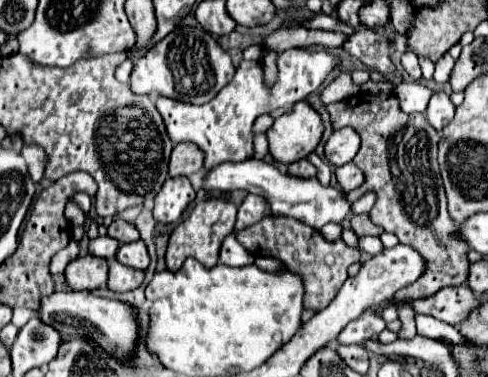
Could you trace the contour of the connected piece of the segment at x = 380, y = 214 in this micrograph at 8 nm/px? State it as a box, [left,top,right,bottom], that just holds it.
[327,91,471,337]

